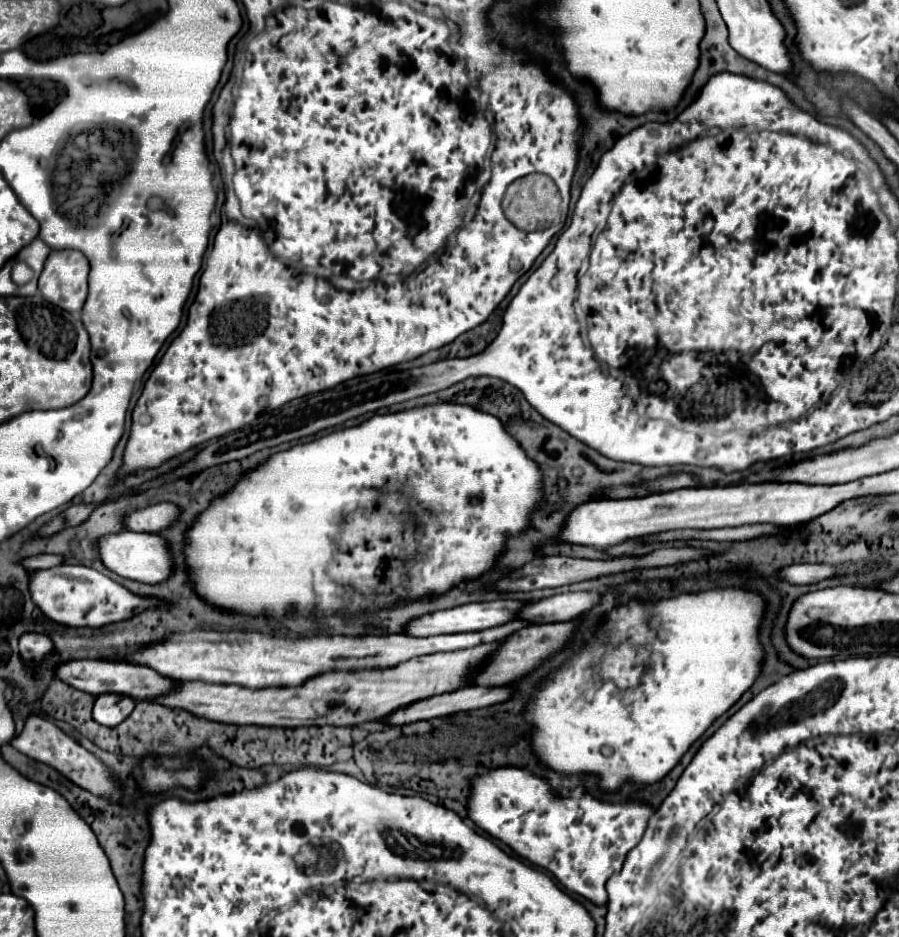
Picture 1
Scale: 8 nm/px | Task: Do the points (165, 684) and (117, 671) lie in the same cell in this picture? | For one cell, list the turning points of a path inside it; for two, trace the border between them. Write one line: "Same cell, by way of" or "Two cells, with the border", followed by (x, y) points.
Same cell, by way of (142, 673)

